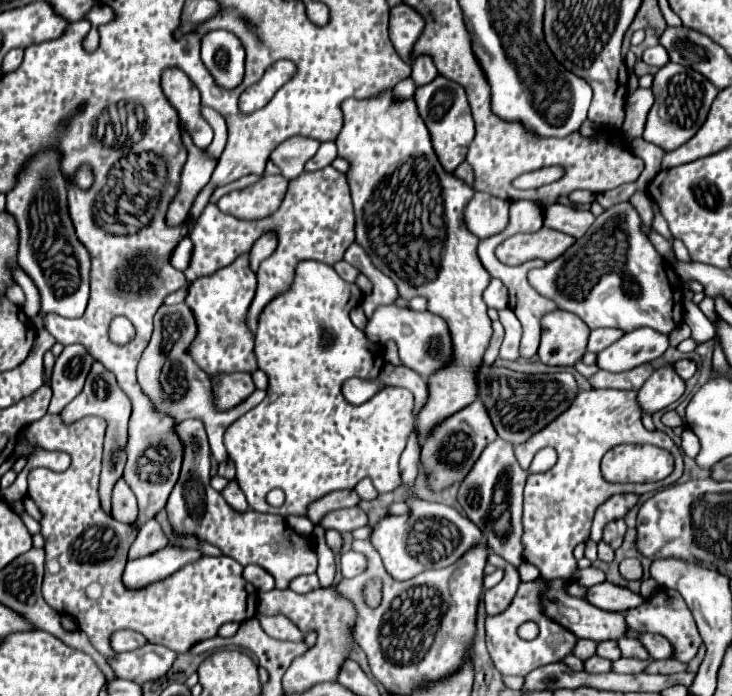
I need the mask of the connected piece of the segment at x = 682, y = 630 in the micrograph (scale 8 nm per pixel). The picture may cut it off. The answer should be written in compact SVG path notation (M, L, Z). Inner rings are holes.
M660 588L654 598L648 598L640 606L628 610L626 612L626 622L628 622L630 628L634 628L638 632L656 632L656 634L664 636L674 648L672 658L682 662L682 664L688 664L696 656L696 652L698 652L700 644L702 644L702 638L698 634L698 628L696 628L696 622L692 618L692 612L686 606L684 598L680 598L680 594L676 590Z

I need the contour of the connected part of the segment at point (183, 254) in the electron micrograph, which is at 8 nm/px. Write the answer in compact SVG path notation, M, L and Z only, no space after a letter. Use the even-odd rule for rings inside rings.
M186 236L180 246L176 246L176 254L172 254L172 264L178 266L178 270L186 270L190 266L190 258L192 258L192 250L194 250L194 244L192 240Z

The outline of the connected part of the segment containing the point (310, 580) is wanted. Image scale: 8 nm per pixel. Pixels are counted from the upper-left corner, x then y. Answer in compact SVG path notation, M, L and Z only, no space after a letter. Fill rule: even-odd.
M312 574L312 576L302 576L302 578L294 578L292 580L292 586L290 590L294 592L300 592L300 594L306 594L310 590L318 590L320 588L320 582L318 582L318 576Z

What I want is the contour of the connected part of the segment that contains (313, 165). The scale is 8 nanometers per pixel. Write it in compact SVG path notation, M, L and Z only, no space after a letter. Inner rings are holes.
M324 142L324 144L320 146L320 150L316 152L316 156L306 162L306 170L308 170L308 172L322 170L322 168L330 166L334 158L336 158L336 144L334 144L334 142L332 142L332 144L330 144L330 142Z

